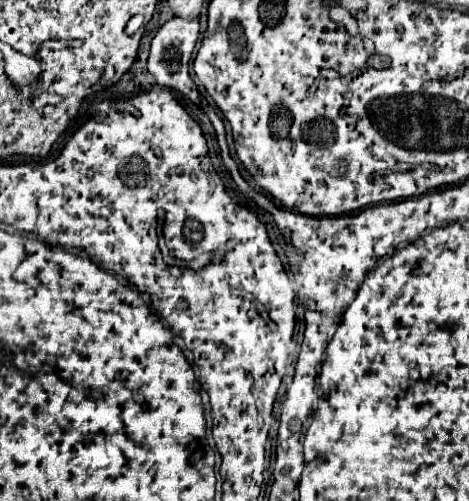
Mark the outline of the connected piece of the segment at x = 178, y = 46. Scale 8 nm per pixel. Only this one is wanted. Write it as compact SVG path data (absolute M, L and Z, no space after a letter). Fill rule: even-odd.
M171 18L167 20L155 34L155 38L151 40L151 50L149 50L149 72L155 76L155 80L165 86L165 88L173 88L183 92L190 99L190 94L197 93L198 89L193 84L191 76L189 76L189 60L191 54L195 50L195 42L199 36L199 22L189 20L189 18Z

